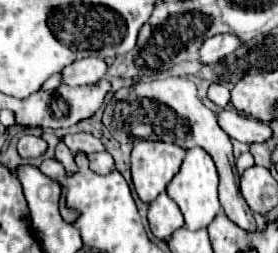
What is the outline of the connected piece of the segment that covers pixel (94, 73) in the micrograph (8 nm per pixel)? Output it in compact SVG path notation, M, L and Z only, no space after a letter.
M85 57L79 61L73 61L69 67L63 69L63 83L67 85L89 85L97 79L105 77L107 63L97 57Z

